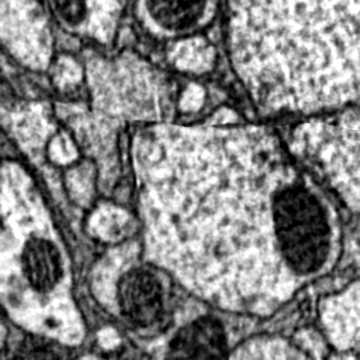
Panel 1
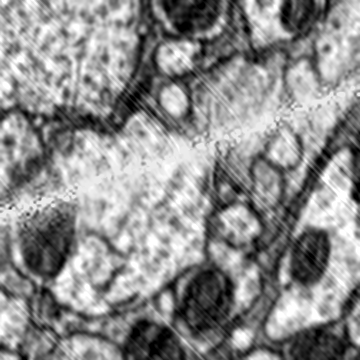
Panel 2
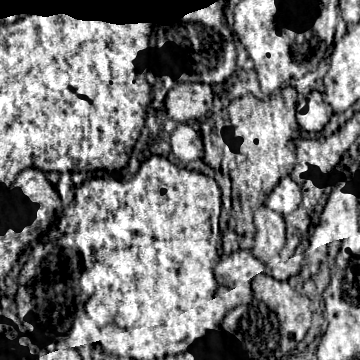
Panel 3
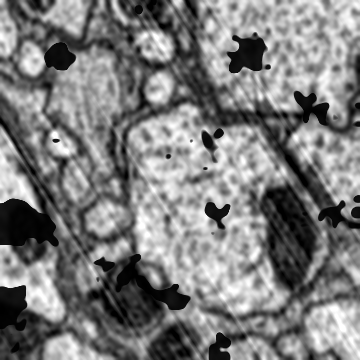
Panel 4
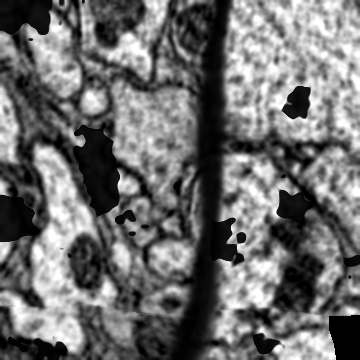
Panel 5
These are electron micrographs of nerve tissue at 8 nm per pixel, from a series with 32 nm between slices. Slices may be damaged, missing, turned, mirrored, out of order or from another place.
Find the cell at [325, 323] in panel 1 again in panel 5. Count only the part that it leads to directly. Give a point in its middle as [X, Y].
[320, 356]

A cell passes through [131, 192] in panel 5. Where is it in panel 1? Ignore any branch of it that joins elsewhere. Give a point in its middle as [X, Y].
[62, 151]

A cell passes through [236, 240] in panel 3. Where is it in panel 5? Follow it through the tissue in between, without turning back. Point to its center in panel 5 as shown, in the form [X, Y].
[170, 226]

